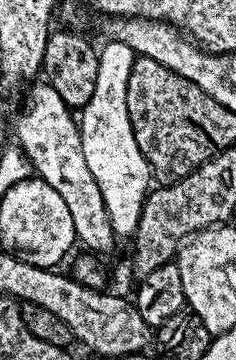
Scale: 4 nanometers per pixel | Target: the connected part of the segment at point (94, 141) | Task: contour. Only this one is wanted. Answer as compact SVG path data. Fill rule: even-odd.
M111 41L105 44L99 48L98 85L94 85L94 97L90 97L78 115L82 153L86 153L86 165L90 165L90 173L94 173L94 181L98 181L98 189L102 191L112 232L118 237L132 237L136 234L142 205L150 190L148 182L154 171L146 157L142 157L138 141L134 141L134 129L126 109L126 81L130 81L134 53L130 45Z

